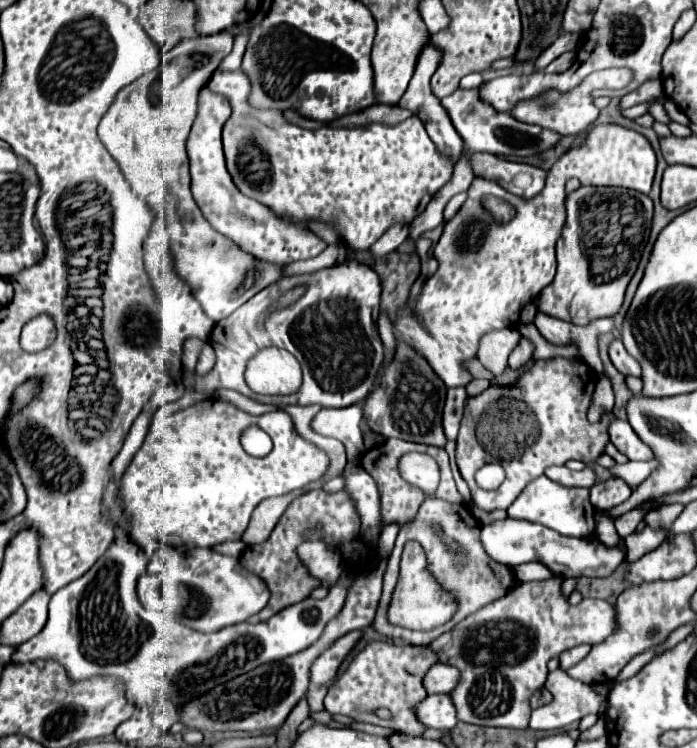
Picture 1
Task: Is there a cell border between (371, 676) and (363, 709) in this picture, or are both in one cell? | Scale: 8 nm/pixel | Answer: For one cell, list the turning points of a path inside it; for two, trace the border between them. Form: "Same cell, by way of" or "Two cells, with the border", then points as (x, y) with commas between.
Same cell, by way of (372, 692)

